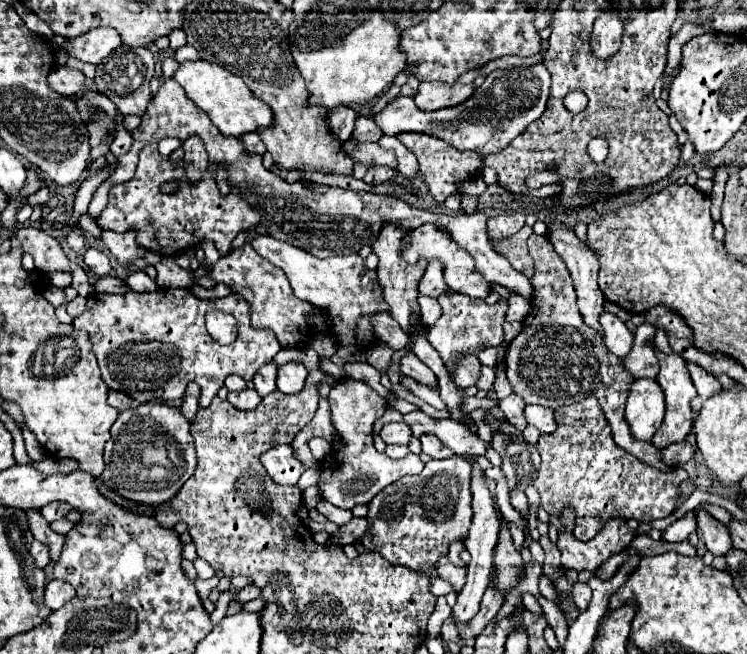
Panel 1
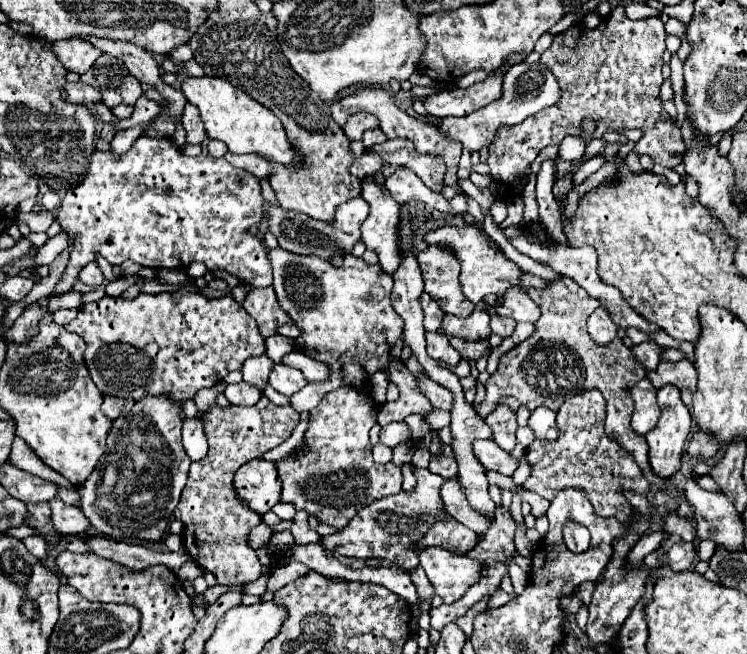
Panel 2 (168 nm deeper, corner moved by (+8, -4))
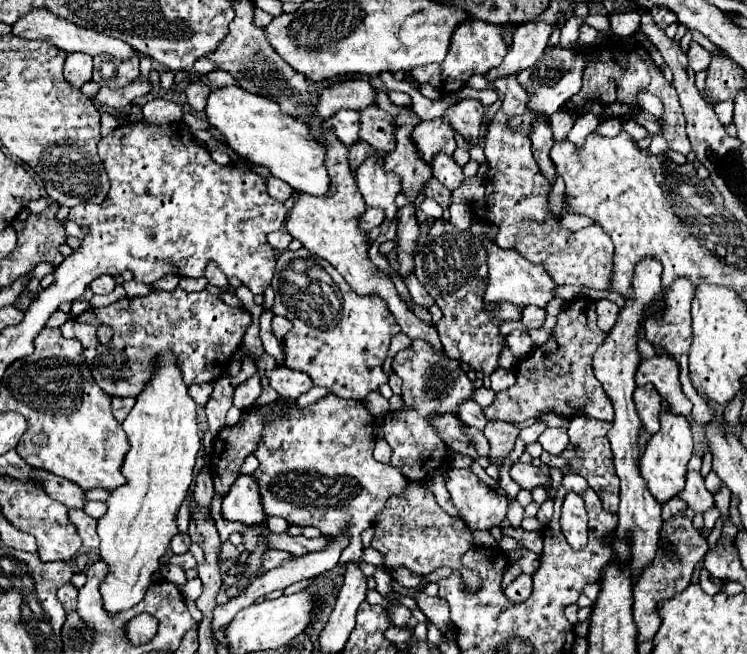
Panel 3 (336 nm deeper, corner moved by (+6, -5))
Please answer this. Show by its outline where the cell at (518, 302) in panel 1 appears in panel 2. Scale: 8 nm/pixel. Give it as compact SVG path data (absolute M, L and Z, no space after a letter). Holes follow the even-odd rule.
M492 314L492 332L502 336L502 338L510 338L514 328L516 328L516 322L512 318L506 318L506 316L498 316L498 314Z

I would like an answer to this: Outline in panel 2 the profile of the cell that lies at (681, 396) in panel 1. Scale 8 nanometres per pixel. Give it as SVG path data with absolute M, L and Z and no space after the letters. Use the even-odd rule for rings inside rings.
M664 386L658 390L658 406L660 406L660 420L646 434L646 442L650 446L648 462L650 462L650 468L654 470L654 474L658 474L660 478L672 478L680 470L682 456L684 456L684 444L692 430L692 418L690 418L688 408L680 400L678 388L674 388L674 386Z

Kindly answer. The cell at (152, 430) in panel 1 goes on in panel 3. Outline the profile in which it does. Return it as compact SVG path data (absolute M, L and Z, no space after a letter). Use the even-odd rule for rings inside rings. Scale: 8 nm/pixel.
M160 353L158 355L158 375L152 377L144 393L136 397L136 405L130 411L130 415L124 419L122 427L128 435L130 449L124 455L122 463L122 475L126 477L126 483L110 489L108 499L104 501L108 511L104 517L98 519L98 535L100 535L100 559L108 563L108 577L100 587L104 607L110 613L118 613L122 609L134 607L152 583L152 573L160 569L162 557L170 545L170 539L178 533L176 529L176 513L182 505L182 501L188 497L188 489L192 485L194 475L194 463L196 453L200 449L200 435L198 435L198 423L196 423L196 403L188 395L188 387L182 381L180 369L176 367L176 359L172 353Z

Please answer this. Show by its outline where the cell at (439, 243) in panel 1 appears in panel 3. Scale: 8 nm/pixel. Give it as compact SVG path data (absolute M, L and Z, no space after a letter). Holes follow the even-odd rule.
M478 235L476 239L480 239L482 247L488 253L488 283L486 283L486 293L484 293L484 301L510 301L518 307L524 305L536 305L536 307L546 307L546 303L554 297L554 287L556 283L550 279L550 275L546 275L546 271L540 265L530 263L528 259L524 259L518 251L514 249L502 249L496 245L494 239L486 237L486 235Z

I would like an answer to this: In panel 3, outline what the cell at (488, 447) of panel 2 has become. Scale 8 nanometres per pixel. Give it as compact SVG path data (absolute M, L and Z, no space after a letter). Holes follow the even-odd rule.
M516 461L512 467L510 467L510 477L522 487L522 489L534 489L538 485L544 485L546 489L550 487L550 477L546 477L538 467L534 465L528 465L528 463L520 463Z

